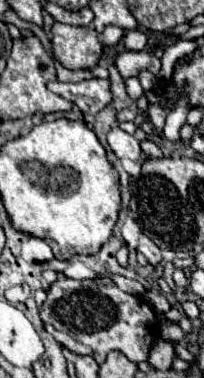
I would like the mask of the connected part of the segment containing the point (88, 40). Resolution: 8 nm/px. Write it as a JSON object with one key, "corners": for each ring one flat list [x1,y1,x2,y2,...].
{"corners":[[55,22,51,26,51,46,55,60,69,70,93,68,103,54,103,44,89,26,83,28]]}

